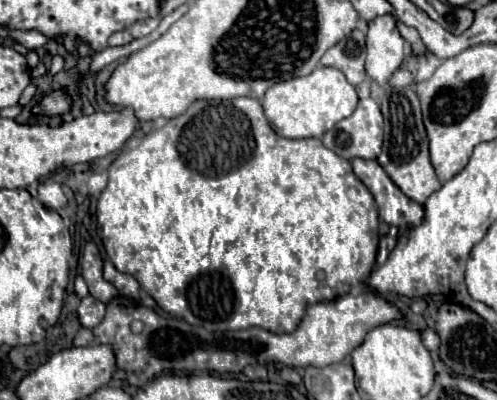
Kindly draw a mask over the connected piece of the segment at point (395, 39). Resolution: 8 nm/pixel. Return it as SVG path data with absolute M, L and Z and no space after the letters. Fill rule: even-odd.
M379 16L369 22L367 30L367 76L385 86L399 70L405 58L405 40L401 38L393 16Z

